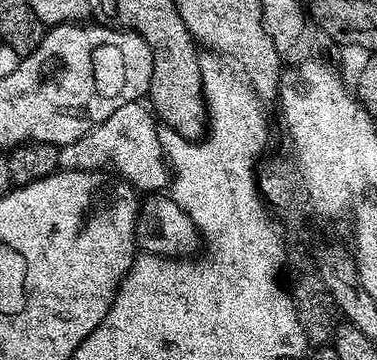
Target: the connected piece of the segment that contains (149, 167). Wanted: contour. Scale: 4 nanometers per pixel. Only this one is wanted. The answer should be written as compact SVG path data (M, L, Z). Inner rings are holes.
M134 102L119 106L119 110L115 110L115 114L111 114L111 118L107 118L107 122L103 122L87 134L83 134L83 138L70 144L60 145L57 150L58 169L66 172L104 172L108 170L110 173L120 176L122 180L128 180L138 190L144 190L144 188L149 188L145 190L168 189L171 184L171 168L167 163L165 150L159 142L158 125L155 123L154 113L144 103L142 104Z

